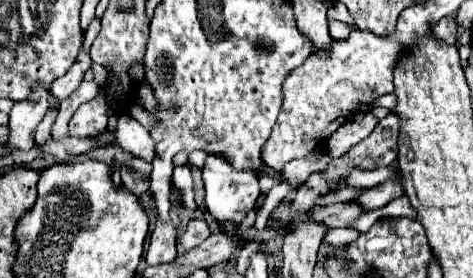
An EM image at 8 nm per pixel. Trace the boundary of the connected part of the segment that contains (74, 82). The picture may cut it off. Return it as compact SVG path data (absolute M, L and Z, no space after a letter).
M80 51L78 59L76 59L76 63L70 67L70 71L68 71L66 75L58 77L58 79L52 83L52 87L50 87L52 95L54 95L58 101L66 99L66 97L82 83L82 75L90 69L90 65L92 65L90 55L86 55L84 51Z

